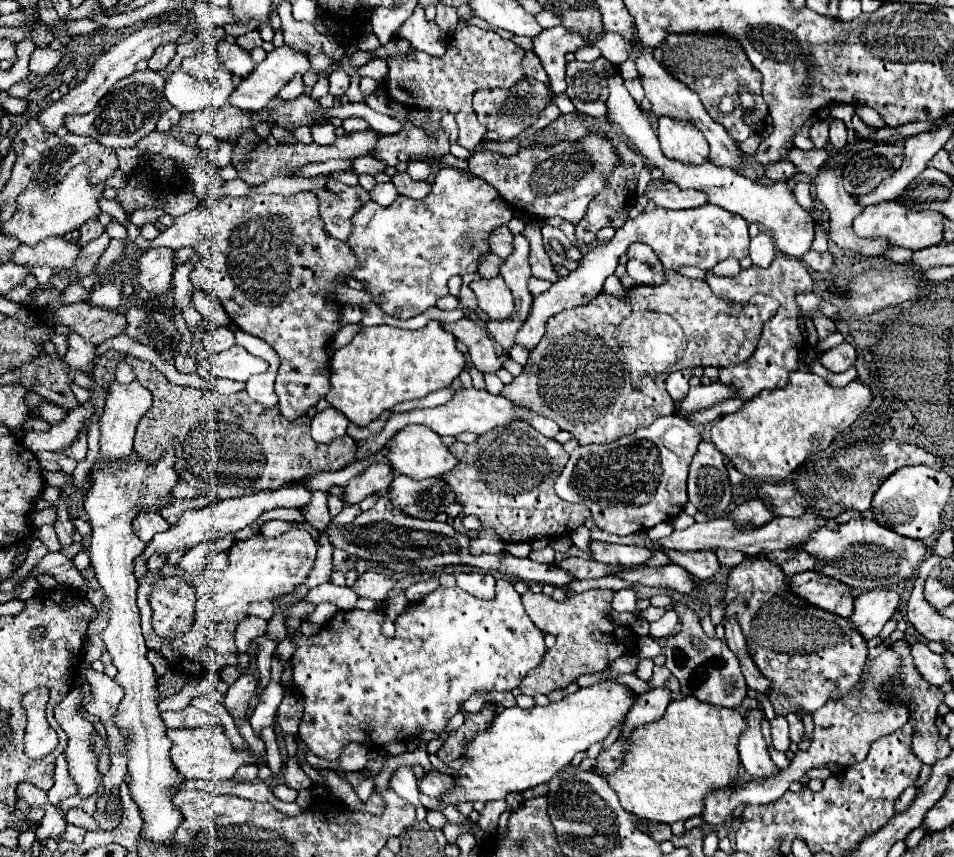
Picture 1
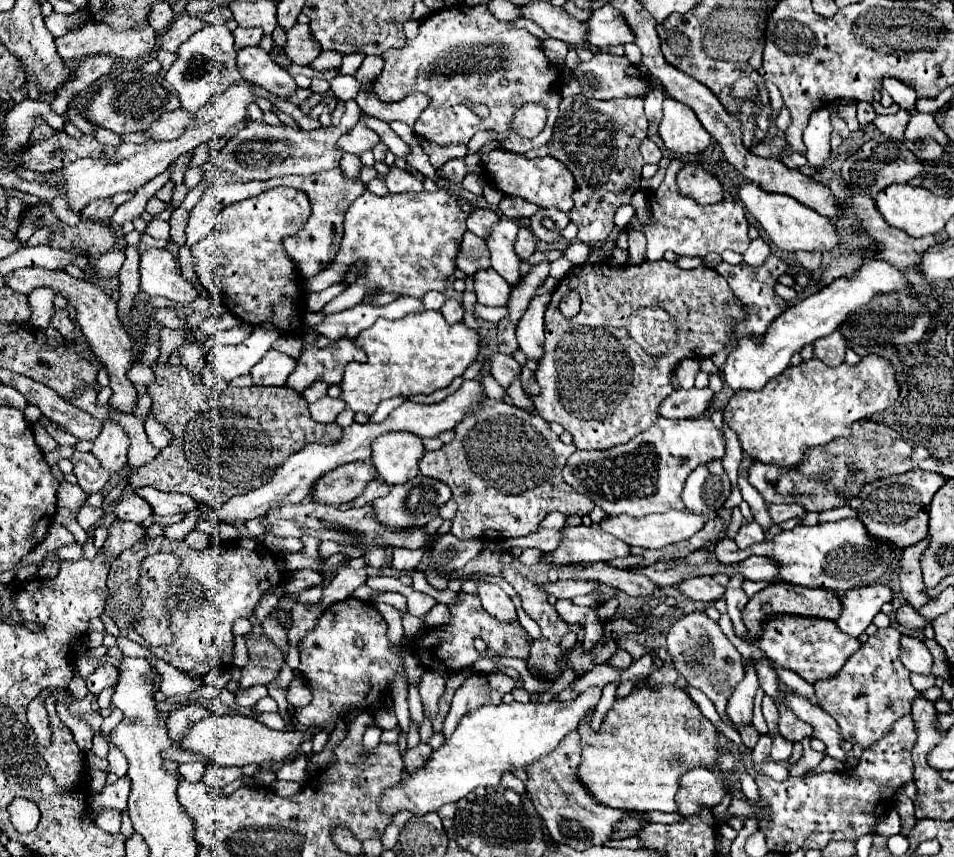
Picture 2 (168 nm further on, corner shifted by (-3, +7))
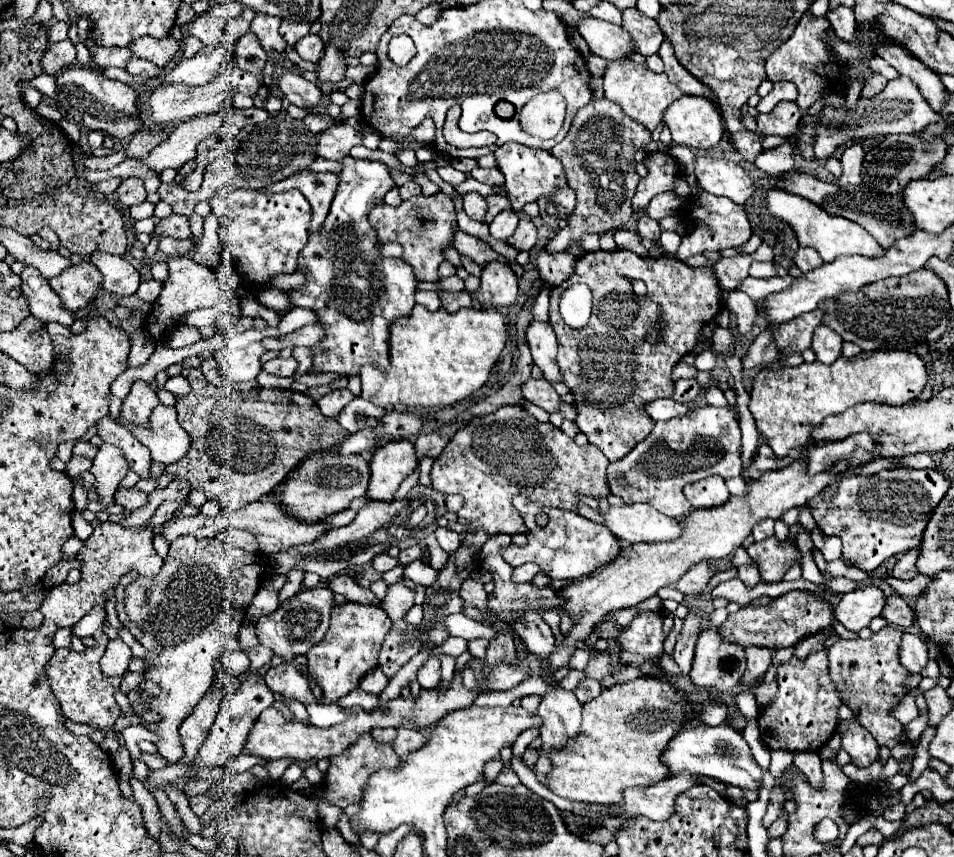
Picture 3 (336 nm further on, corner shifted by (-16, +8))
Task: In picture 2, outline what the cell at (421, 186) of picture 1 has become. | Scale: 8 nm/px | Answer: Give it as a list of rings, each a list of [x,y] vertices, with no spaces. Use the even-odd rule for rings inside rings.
[[[391,167],[391,173],[385,177],[389,193],[407,193],[407,191],[423,191],[423,183],[413,175]]]

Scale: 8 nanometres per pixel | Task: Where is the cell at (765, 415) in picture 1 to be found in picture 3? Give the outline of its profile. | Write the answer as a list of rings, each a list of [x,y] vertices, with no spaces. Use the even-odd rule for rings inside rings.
[[[876,350],[866,358],[838,358],[830,366],[816,360],[794,368],[762,368],[752,384],[750,412],[758,432],[770,442],[774,454],[784,458],[794,448],[814,444],[812,432],[826,416],[836,416],[862,402],[908,404],[918,398],[926,380],[924,362],[906,350]]]

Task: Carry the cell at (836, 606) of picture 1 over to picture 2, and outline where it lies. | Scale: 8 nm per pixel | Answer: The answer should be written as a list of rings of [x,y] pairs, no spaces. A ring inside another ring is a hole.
[[[777,581],[763,591],[759,591],[755,597],[749,599],[749,603],[743,609],[743,623],[747,627],[747,637],[757,641],[763,635],[763,623],[771,617],[779,615],[799,615],[799,617],[819,617],[819,619],[831,619],[839,617],[839,597],[835,593],[827,593],[827,589],[807,589],[797,585],[787,585],[783,581]]]

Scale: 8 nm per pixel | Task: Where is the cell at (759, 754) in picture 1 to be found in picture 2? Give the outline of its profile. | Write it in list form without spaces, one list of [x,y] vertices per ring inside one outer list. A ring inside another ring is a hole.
[[[745,661],[745,677],[735,685],[731,699],[727,701],[727,715],[733,725],[743,727],[751,725],[753,719],[753,697],[759,689],[757,673],[755,673],[755,661]]]

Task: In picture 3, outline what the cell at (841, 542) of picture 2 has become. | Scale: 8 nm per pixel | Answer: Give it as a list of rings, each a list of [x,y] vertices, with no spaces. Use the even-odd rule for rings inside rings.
[[[772,536],[768,540],[754,542],[748,548],[748,554],[754,562],[758,562],[762,580],[766,582],[780,582],[794,562],[802,562],[802,552],[798,550],[794,536],[788,536],[786,540]]]

